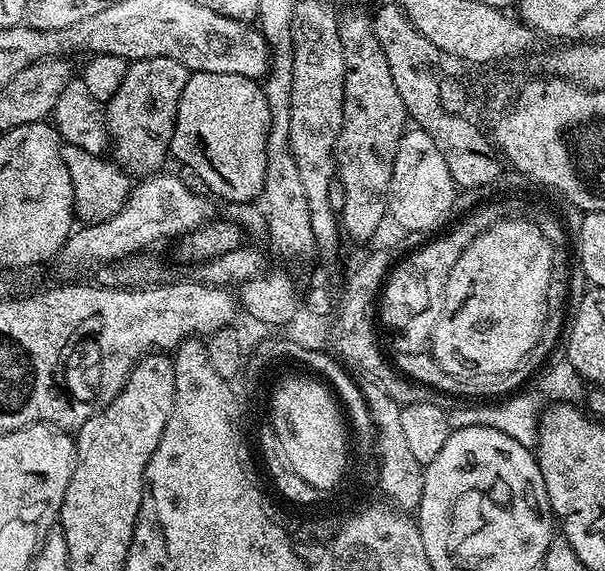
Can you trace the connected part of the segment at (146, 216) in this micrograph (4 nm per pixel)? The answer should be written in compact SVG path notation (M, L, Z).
M167 172L149 175L130 189L126 204L114 217L98 224L86 224L73 229L66 236L66 245L56 257L66 272L78 272L81 268L97 269L113 260L124 259L141 253L146 246L164 238L175 239L203 227L210 219L212 208L209 202L194 192L184 181Z

